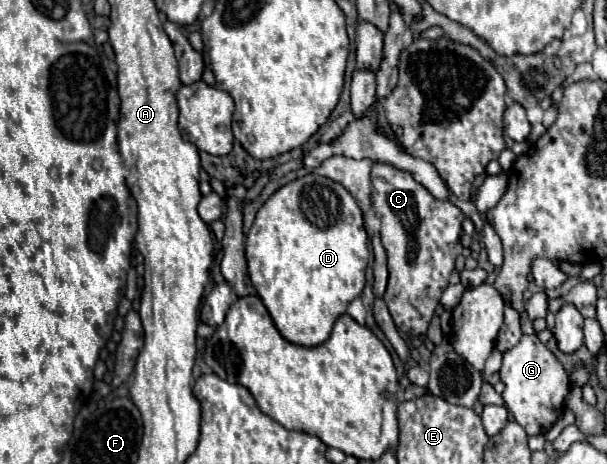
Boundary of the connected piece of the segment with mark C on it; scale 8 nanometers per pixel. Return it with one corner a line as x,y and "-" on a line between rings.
376,163
372,167
372,205
374,205
374,213
382,221
380,237
388,253
390,275
388,275
388,289
384,293
384,301
400,331
414,335
414,337
424,335
440,303
440,295
448,287
448,277
454,269
454,261
462,253
460,231
462,231
464,215
452,203
434,199
418,181
414,181
410,173
398,171
396,167
382,165
382,163

